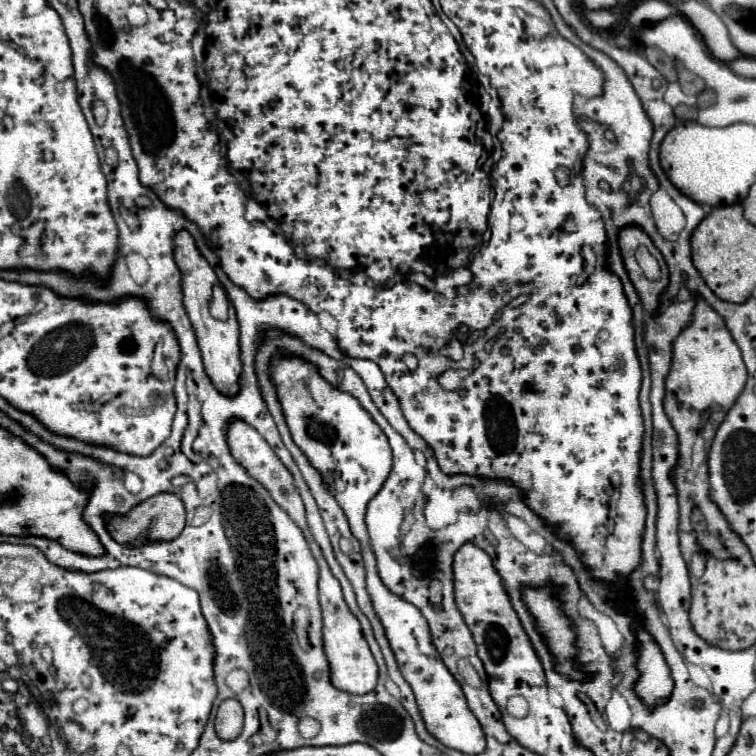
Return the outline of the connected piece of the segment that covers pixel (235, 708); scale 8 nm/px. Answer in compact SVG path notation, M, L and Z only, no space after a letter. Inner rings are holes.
M228 699L220 705L218 715L216 715L216 733L220 739L236 739L242 731L244 723L244 711L240 701Z

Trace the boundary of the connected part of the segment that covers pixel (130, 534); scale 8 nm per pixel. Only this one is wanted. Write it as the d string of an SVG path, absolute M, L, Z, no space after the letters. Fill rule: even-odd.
M158 493L146 501L142 501L140 505L136 505L128 515L124 517L110 517L108 521L108 531L110 535L126 545L126 547L138 547L144 545L146 541L170 541L176 539L182 529L186 527L186 509L184 509L184 501L180 497L176 497L174 493Z

